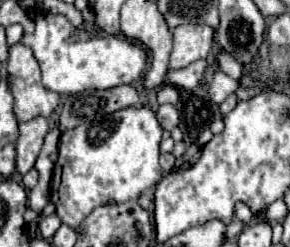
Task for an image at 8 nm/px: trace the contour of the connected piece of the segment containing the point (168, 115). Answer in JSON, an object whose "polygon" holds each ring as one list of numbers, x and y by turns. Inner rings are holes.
{"polygon":[[163,104,157,108,157,120,163,130,173,130,179,124,179,110,171,104]]}

